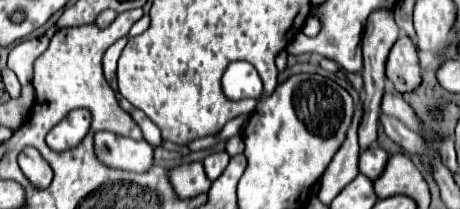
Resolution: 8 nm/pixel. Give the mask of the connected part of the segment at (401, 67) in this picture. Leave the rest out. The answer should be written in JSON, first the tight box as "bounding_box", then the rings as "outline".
{"bounding_box":[387,36,421,94],"outline":[[[401,36],[387,58],[387,78],[393,82],[393,88],[401,94],[413,92],[421,84],[419,58],[409,36]]]}

